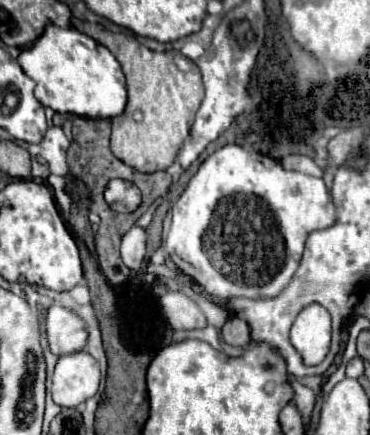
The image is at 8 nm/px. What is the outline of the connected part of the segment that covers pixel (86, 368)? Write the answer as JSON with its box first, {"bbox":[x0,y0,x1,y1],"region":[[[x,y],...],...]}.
{"bbox":[52,350,100,408],"region":[[[84,350],[60,356],[52,378],[52,398],[58,406],[76,408],[98,392],[100,366]]]}

